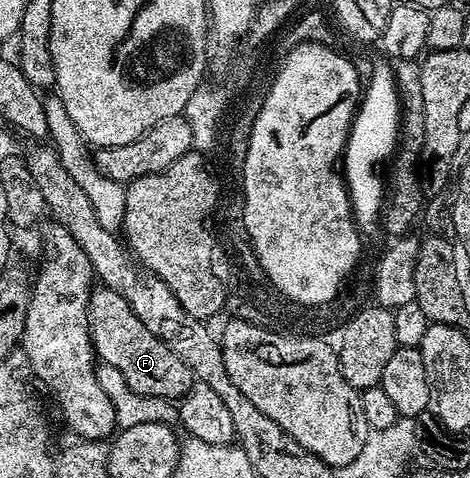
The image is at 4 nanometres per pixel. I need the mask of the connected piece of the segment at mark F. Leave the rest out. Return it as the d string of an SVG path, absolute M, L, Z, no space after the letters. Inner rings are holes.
M100 286L95 289L88 303L88 328L92 332L92 346L103 363L122 370L122 378L132 390L143 396L161 396L169 402L179 401L186 395L194 383L190 366L166 346L130 310L130 302L114 290Z

